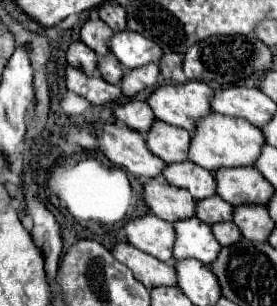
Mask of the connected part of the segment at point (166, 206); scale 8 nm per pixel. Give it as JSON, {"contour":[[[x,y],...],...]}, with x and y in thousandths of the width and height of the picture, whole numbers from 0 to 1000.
{"contour":[[[563,585],[520,598],[520,657],[563,709],[614,729],[708,703],[708,650],[671,618],[578,598]]]}

